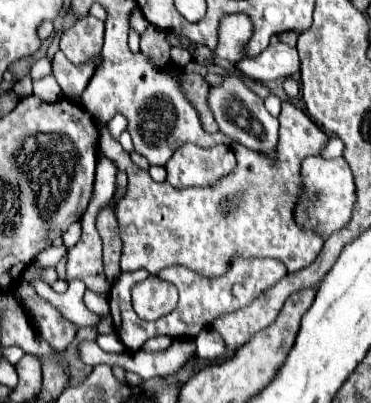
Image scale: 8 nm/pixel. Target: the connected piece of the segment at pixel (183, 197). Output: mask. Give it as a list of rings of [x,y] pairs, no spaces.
[[[282,101],[282,113],[278,119],[280,119],[280,141],[270,157],[250,151],[248,147],[234,147],[238,167],[228,177],[220,179],[216,187],[204,187],[204,189],[202,187],[174,189],[166,181],[156,183],[148,175],[148,171],[142,171],[130,161],[130,155],[120,147],[118,141],[114,141],[108,135],[108,131],[102,133],[100,149],[108,159],[112,159],[118,171],[124,171],[128,175],[126,195],[116,205],[116,217],[120,223],[120,237],[122,237],[121,270],[126,272],[146,269],[152,277],[154,287],[158,287],[160,291],[160,303],[150,303],[150,309],[146,309],[146,321],[170,313],[172,307],[176,305],[172,285],[158,279],[158,271],[162,267],[182,263],[182,266],[193,269],[198,274],[214,277],[226,271],[226,265],[234,255],[244,255],[244,257],[274,257],[280,259],[288,267],[288,271],[298,271],[310,265],[322,251],[322,239],[314,231],[300,229],[292,217],[292,211],[300,193],[300,163],[308,155],[318,155],[320,147],[326,143],[328,137],[304,111],[300,111],[290,101]]]

